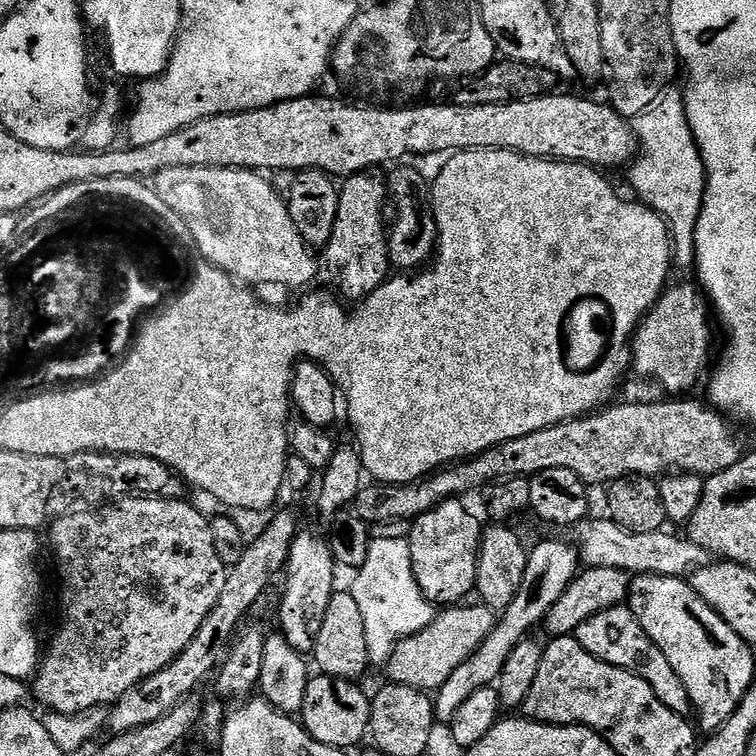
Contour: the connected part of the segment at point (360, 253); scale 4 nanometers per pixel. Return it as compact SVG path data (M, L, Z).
M372 170L355 172L339 185L337 218L326 254L328 268L336 275L336 280L340 283L339 295L345 301L359 302L367 298L390 276L389 229L386 227L386 220L384 222L384 202L386 206L389 190L385 177L375 175L378 174Z

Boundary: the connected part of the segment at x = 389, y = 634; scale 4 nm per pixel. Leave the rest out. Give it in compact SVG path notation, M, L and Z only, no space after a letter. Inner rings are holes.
M378 535L371 541L366 562L355 569L350 585L354 602L362 613L362 626L366 626L366 650L373 665L387 665L396 644L408 636L426 630L438 614L437 605L431 604L422 594L414 578L414 566L410 558L407 539Z

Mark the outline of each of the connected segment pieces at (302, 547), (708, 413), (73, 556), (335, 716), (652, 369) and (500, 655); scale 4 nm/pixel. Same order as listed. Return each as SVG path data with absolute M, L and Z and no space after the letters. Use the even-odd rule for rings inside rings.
M301 530L297 532L290 546L284 593L280 596L279 635L294 646L294 650L305 654L315 653L318 646L318 633L322 631L322 621L326 618L326 609L330 607L330 598L337 592L336 572L338 565L331 554L329 541L316 532Z
M688 398L664 399L668 400L656 400L653 404L613 403L603 410L582 416L579 420L564 420L549 428L534 430L534 434L522 434L522 438L514 438L496 444L476 456L469 456L467 460L459 461L455 466L437 470L431 476L414 484L369 483L357 494L354 501L354 512L369 526L388 524L391 520L411 522L416 517L434 510L444 500L463 497L463 492L472 492L475 488L485 487L484 489L487 489L493 482L503 482L513 478L531 478L537 476L542 470L554 470L555 468L574 470L574 474L578 474L578 478L582 478L585 484L604 486L623 476L660 478L673 470L692 472L696 476L707 478L734 466L734 462L740 460L742 455L740 440L736 437L735 430L731 428L733 425L727 415L721 414L717 409L705 403L703 399L701 399L702 401L684 400Z
M129 496L127 500L108 502L103 506L92 510L96 512L76 512L73 516L68 516L69 514L60 514L51 521L50 529L52 528L52 533L49 534L48 540L52 543L52 556L56 559L56 572L60 575L60 604L64 609L60 612L60 625L57 626L56 633L52 636L52 641L50 641L49 644L46 644L46 651L43 653L42 659L39 661L38 667L34 672L34 681L36 680L36 696L45 704L45 709L53 712L61 712L67 716L77 716L79 712L85 712L91 708L104 708L105 706L111 706L115 704L117 700L121 700L131 688L137 688L143 680L150 678L154 674L158 674L158 670L162 670L172 660L177 660L177 658L179 658L179 656L181 656L186 650L186 646L190 646L190 642L196 637L198 630L206 622L210 610L214 610L214 606L222 594L222 582L226 582L228 574L224 564L219 561L218 553L215 550L214 534L211 533L209 517L204 517L194 505L187 504L186 501L187 499L184 498L179 500L166 500L155 496Z
M316 674L306 686L306 698L298 713L299 723L310 733L312 739L331 748L351 750L369 735L371 726L371 699L369 693L360 689L354 680L339 680L333 676Z
M695 283L674 284L660 295L658 303L641 321L630 347L634 372L657 380L668 391L665 393L684 394L687 393L684 392L687 388L695 386L704 367L705 372L709 367L708 351L712 348L712 328L708 325L710 308L701 289Z
M544 540L529 549L526 571L522 576L522 583L515 594L510 606L503 609L497 619L494 630L483 642L482 646L471 655L470 659L458 666L434 696L435 719L450 722L458 712L462 702L470 698L482 688L495 685L501 674L502 667L510 656L510 651L525 639L535 625L541 625L554 602L565 593L580 568L579 549L573 543L562 540Z

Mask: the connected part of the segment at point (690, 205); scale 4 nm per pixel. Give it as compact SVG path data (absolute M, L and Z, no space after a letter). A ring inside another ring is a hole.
M679 87L665 88L642 114L631 117L632 132L636 136L638 155L631 161L627 169L628 180L632 188L648 207L653 208L665 222L668 223L668 235L672 238L672 259L675 267L691 269L696 262L696 227L698 214L702 210L704 201L704 163L696 145L694 134L690 130L690 122L686 118L684 94Z

